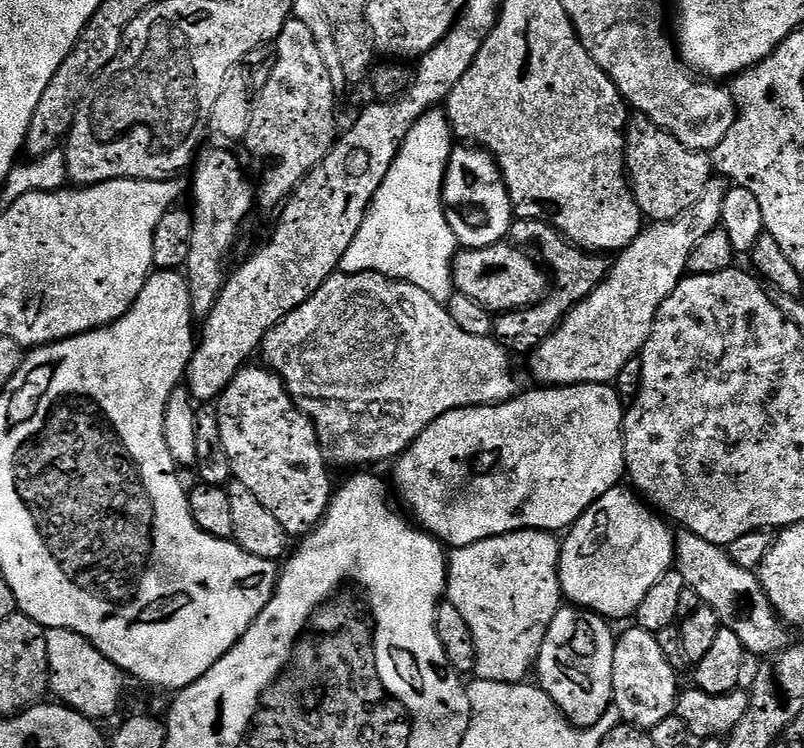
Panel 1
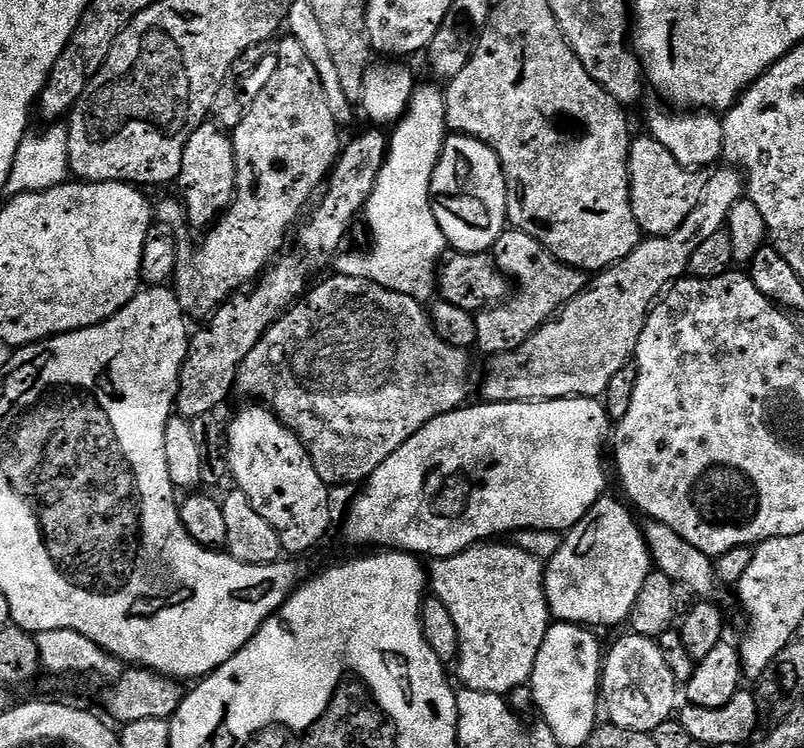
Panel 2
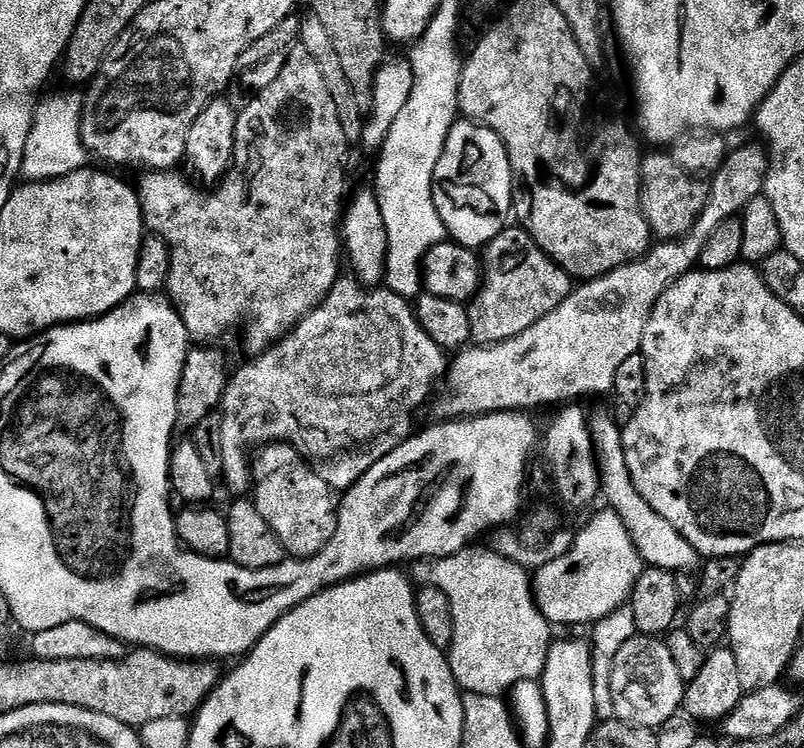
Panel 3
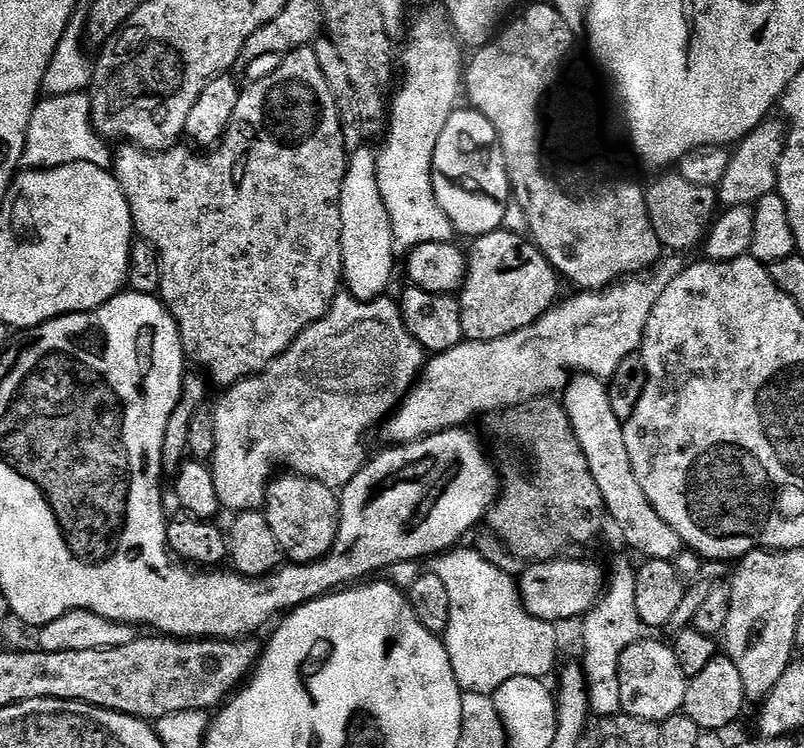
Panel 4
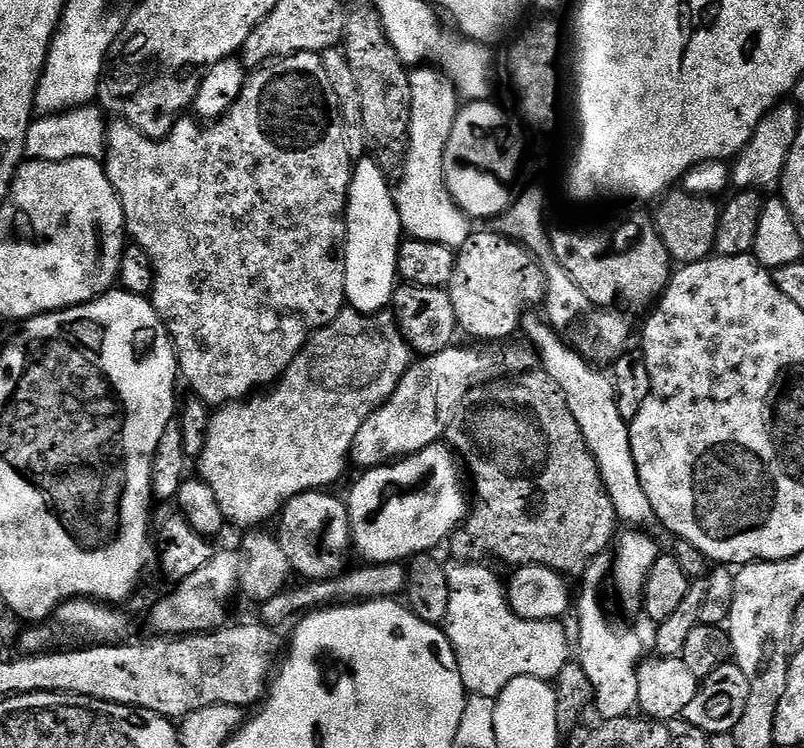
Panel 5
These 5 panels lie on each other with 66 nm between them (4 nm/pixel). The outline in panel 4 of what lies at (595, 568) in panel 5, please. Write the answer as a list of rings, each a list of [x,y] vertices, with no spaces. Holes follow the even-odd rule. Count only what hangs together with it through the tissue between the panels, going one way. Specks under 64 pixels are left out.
[[[624,556],[614,557],[612,573],[607,573],[606,580],[608,590],[605,589],[595,607],[583,617],[581,623],[584,648],[582,667],[587,678],[589,709],[598,718],[617,716],[621,713],[621,654],[636,644],[644,632],[643,624],[638,618],[638,606],[635,605],[637,578],[634,564]]]

